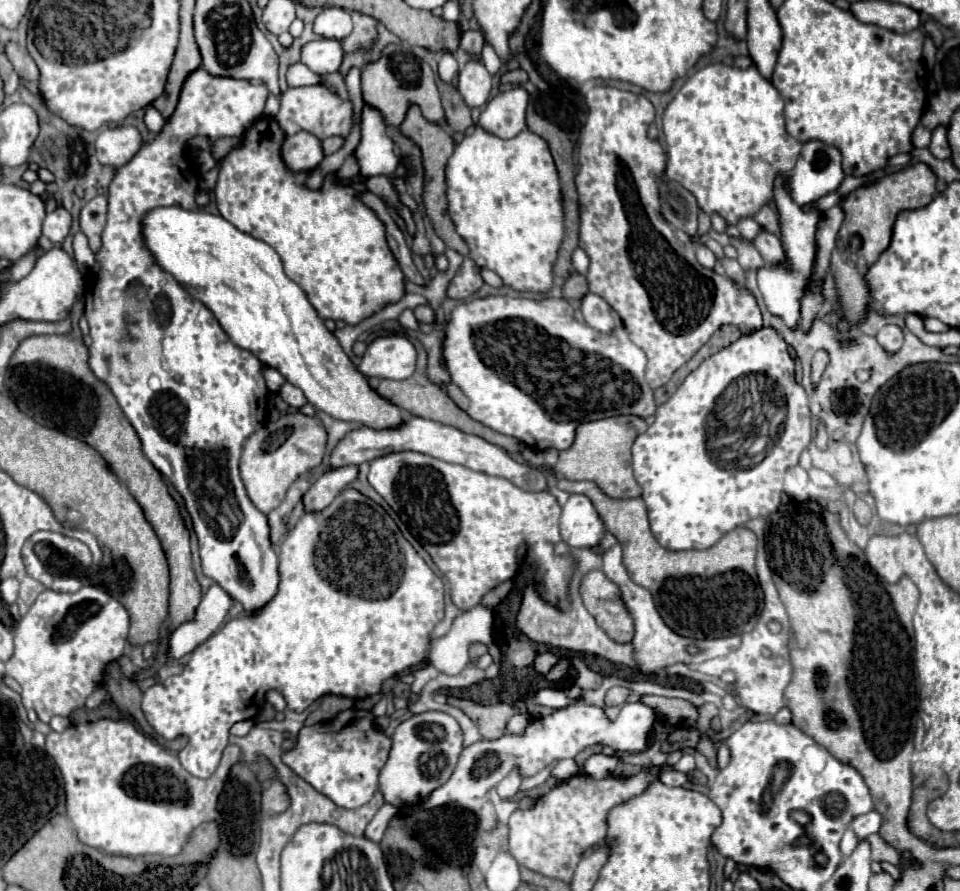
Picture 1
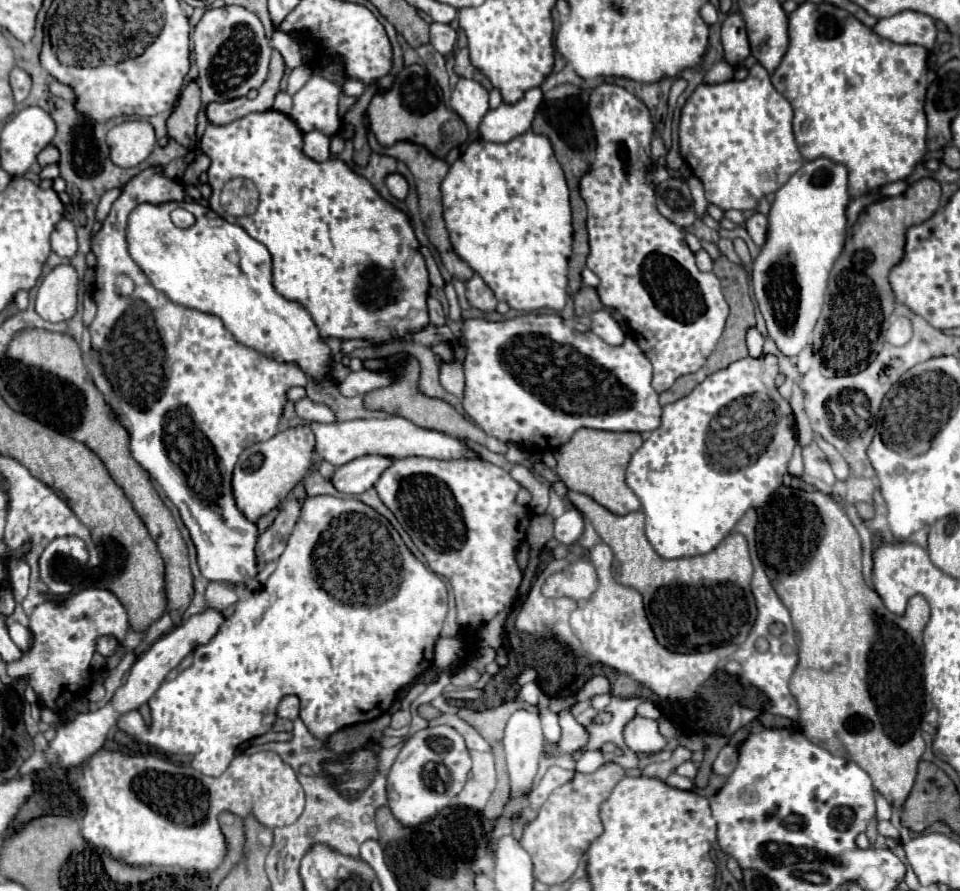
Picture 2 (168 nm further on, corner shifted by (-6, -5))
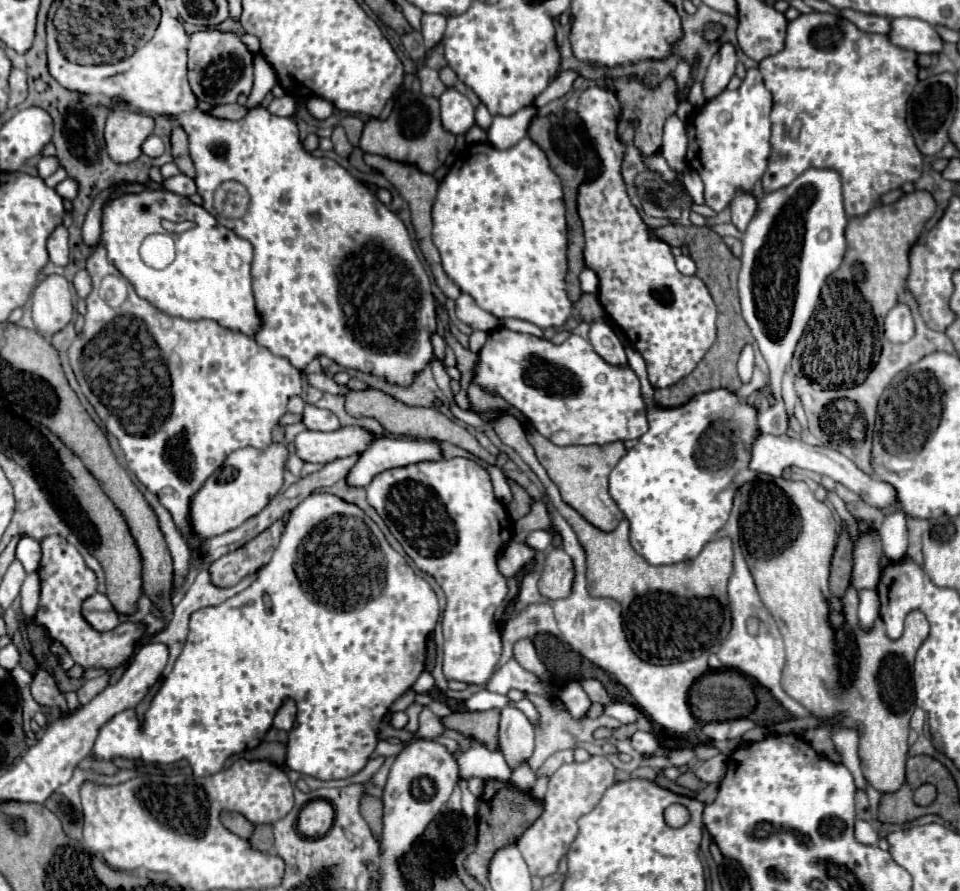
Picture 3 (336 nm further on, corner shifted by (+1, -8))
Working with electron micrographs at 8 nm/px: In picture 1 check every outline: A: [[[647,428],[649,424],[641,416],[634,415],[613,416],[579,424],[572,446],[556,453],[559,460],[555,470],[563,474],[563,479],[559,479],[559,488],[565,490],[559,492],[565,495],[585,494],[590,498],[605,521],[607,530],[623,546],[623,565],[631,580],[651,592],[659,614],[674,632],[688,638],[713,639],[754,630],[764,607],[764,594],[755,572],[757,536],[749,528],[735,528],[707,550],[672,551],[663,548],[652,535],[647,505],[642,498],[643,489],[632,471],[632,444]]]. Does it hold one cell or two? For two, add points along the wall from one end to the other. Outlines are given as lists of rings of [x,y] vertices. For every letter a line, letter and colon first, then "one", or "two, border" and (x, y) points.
A: two, border (562, 479), (589, 479), (594, 481), (612, 497), (641, 497)

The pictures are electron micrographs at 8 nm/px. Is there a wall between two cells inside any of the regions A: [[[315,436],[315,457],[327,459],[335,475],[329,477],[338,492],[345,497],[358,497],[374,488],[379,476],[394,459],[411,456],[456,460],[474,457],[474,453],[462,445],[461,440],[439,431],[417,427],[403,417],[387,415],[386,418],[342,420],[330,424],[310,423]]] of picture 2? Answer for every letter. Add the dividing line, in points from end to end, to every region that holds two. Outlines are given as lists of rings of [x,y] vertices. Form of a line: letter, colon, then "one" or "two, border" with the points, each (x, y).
A: two, border (393, 459), (383, 454), (365, 454), (333, 468)

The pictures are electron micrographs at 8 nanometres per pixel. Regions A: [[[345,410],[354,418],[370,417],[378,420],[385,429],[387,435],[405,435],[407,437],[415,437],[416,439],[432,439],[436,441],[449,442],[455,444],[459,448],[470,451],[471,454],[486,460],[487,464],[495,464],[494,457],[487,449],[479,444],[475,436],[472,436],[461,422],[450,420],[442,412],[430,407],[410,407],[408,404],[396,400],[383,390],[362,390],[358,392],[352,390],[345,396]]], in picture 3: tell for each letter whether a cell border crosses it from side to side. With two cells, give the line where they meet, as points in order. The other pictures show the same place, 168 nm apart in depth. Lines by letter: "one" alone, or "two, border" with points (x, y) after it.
A: one

